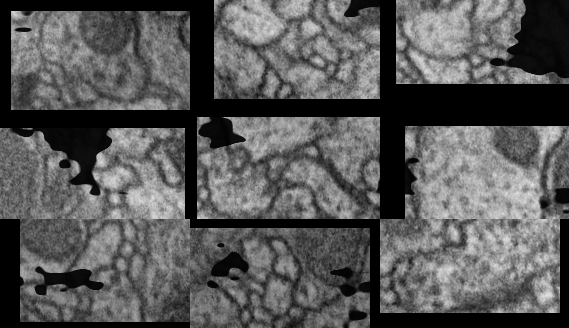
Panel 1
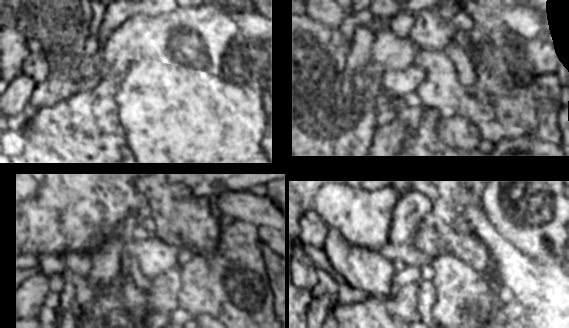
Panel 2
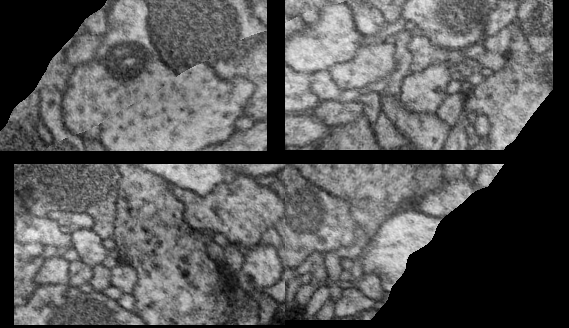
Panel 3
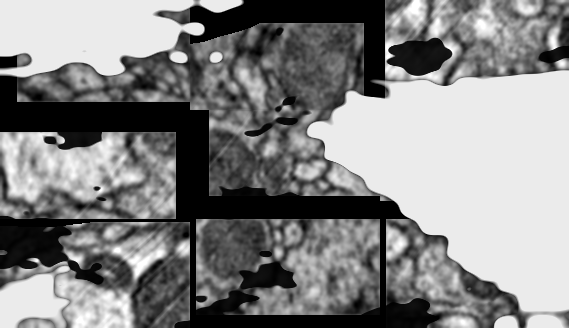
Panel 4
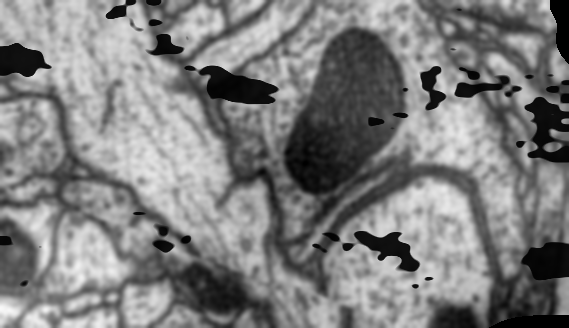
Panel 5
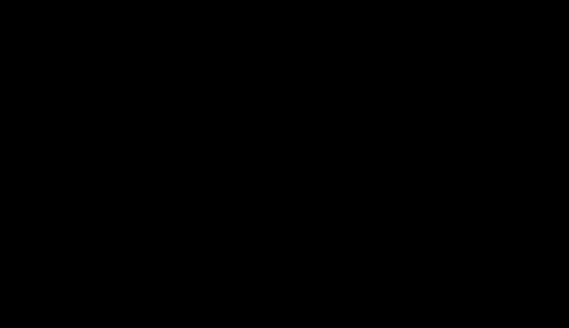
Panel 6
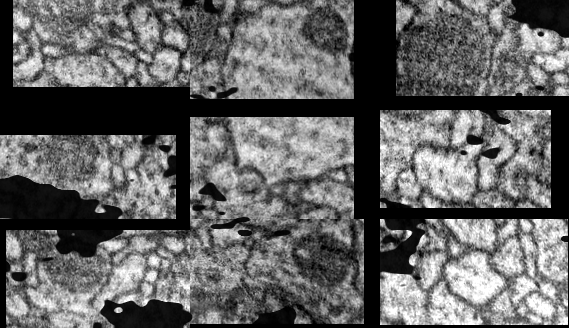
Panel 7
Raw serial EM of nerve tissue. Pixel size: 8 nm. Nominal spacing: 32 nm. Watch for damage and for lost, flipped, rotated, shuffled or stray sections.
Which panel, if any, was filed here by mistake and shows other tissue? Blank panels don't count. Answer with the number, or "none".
5

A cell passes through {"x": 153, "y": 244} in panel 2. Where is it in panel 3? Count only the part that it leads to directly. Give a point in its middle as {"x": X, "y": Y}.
{"x": 262, "y": 267}

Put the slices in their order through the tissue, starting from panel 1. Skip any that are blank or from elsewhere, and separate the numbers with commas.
1, 7, 2, 4, 3

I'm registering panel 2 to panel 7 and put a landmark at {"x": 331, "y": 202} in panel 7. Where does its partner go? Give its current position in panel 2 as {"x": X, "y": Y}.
{"x": 250, "y": 216}

